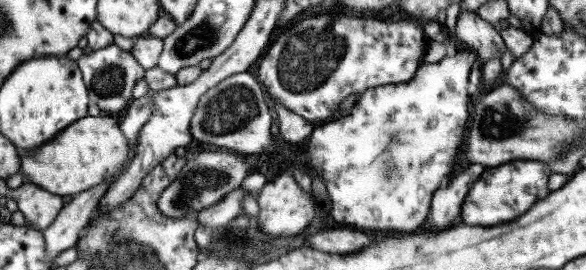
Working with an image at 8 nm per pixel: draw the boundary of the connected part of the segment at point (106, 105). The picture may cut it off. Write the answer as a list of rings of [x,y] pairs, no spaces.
[[[114,44],[91,54],[84,54],[78,62],[88,85],[91,102],[97,104],[107,114],[121,117],[133,99],[131,97],[133,85],[137,80],[143,79],[144,68],[133,58],[130,51],[121,50]]]

